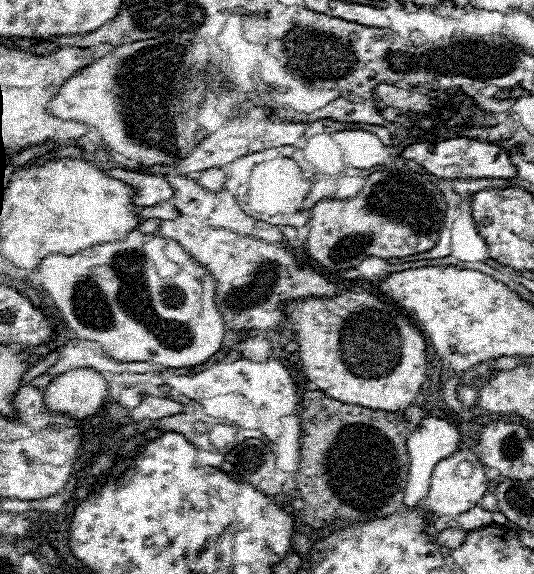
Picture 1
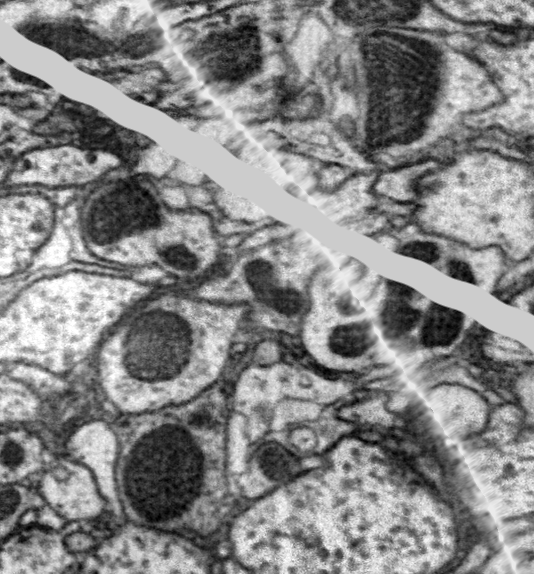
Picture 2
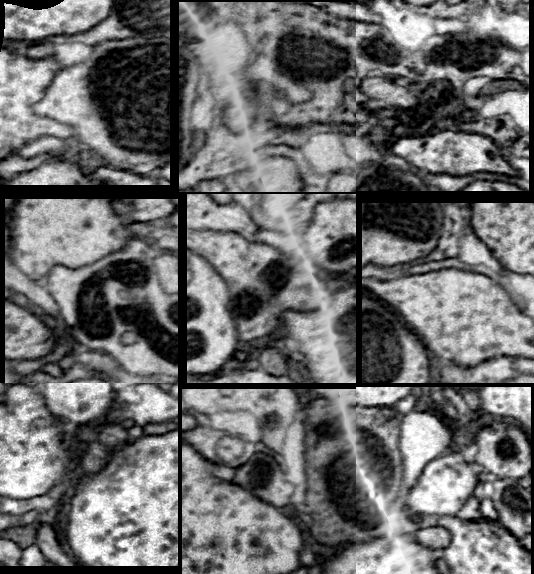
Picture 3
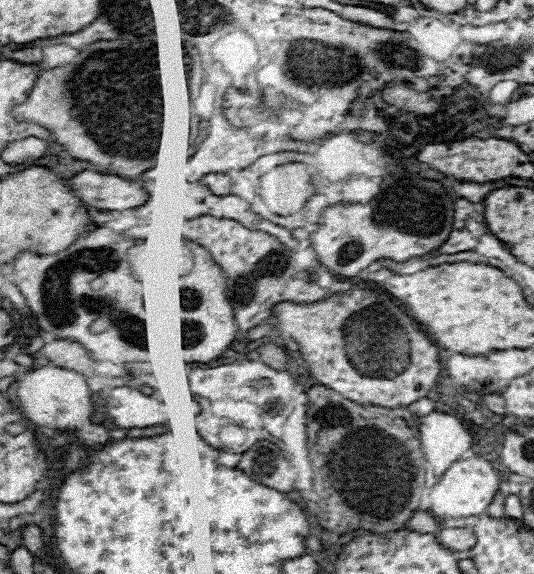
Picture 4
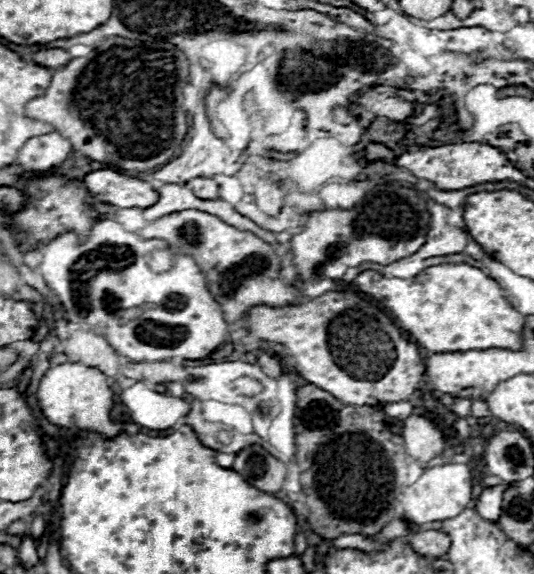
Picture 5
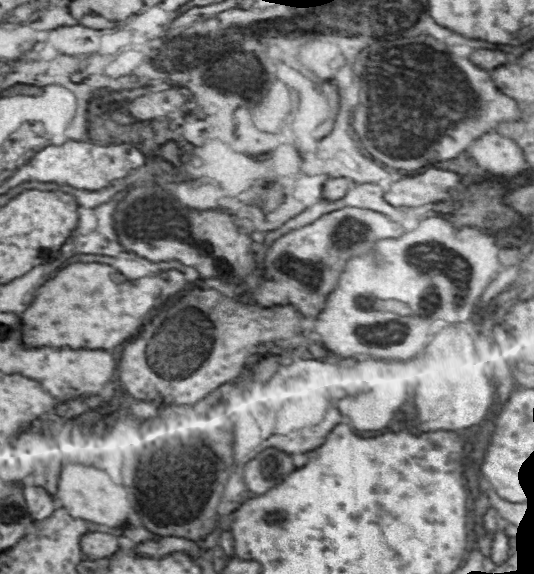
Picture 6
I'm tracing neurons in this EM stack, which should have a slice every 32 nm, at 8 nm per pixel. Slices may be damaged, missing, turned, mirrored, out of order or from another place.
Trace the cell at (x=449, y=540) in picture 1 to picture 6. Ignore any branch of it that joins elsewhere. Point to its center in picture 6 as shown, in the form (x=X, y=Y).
(x=96, y=546)

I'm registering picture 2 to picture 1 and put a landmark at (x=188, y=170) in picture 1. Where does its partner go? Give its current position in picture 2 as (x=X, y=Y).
(x=355, y=164)

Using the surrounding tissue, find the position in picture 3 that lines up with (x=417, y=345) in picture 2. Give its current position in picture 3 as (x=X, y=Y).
(x=121, y=341)

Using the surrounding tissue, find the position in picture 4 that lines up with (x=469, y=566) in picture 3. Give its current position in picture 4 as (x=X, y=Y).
(x=496, y=566)

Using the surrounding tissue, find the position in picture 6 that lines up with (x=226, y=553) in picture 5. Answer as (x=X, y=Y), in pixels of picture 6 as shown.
(x=301, y=554)

